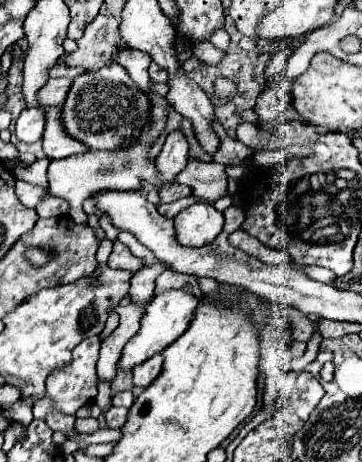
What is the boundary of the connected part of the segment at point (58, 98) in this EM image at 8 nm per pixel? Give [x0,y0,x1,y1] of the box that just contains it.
[39,78,71,106]

